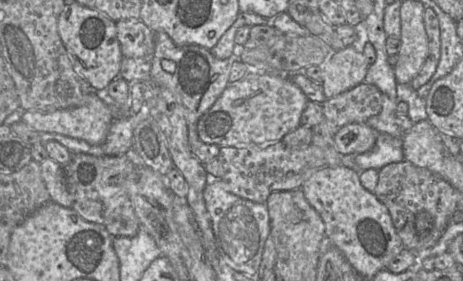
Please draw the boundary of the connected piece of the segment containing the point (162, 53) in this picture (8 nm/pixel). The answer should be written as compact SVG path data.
M155 32L155 51L151 68L151 80L160 88L171 91L181 102L188 126L189 146L194 156L206 163L217 159L220 147L206 144L197 134L197 122L205 114L229 85L232 64L236 61L233 54L228 59L217 59L209 50L198 45L178 46L164 32Z

